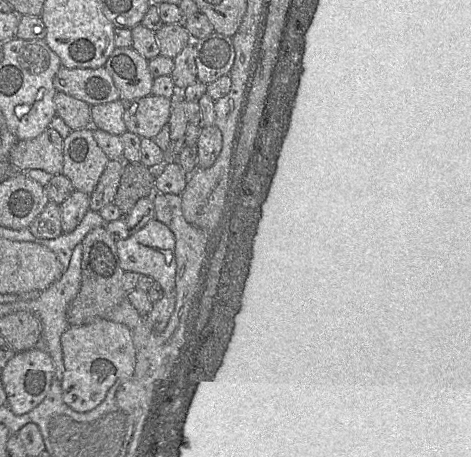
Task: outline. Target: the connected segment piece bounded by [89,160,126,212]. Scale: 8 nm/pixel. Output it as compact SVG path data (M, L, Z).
M109 160L94 191L90 194L89 209L99 212L113 203L124 168L123 160Z

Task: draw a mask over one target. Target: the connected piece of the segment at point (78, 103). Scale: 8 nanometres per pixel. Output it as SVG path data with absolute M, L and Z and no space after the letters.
M56 92L54 103L56 115L59 116L72 131L91 126L91 106L86 102L63 92Z

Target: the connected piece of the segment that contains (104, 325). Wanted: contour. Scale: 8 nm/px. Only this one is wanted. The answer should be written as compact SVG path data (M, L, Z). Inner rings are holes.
M95 319L83 325L69 326L61 335L64 372L62 399L76 412L86 413L98 406L118 381L130 379L135 367L135 347L131 330L118 322Z

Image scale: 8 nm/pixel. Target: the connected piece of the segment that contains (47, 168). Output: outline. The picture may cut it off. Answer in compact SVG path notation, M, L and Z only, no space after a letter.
M48 127L39 136L18 140L12 147L9 163L18 171L42 170L54 176L62 173L63 139Z

